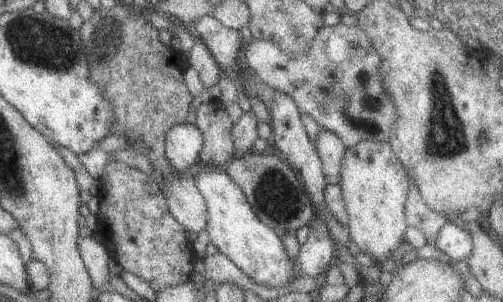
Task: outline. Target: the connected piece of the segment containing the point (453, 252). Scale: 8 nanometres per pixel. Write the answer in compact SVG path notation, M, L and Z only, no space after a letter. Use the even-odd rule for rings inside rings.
M447 222L439 232L437 232L437 240L435 240L435 248L443 254L447 254L453 262L457 260L463 260L471 254L473 250L473 238L471 238L471 232L453 224L453 222Z

